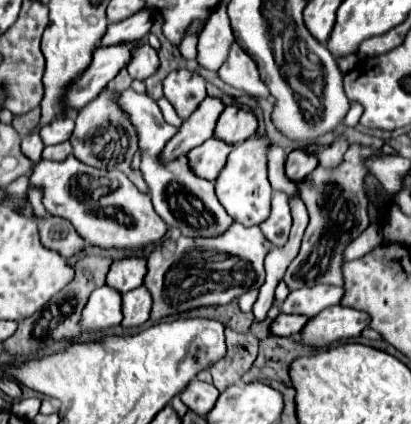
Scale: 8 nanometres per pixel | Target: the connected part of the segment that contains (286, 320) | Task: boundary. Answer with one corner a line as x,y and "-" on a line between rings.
278,315
272,325
270,325
270,331
274,335
296,335
304,323
308,321
308,317
304,315

